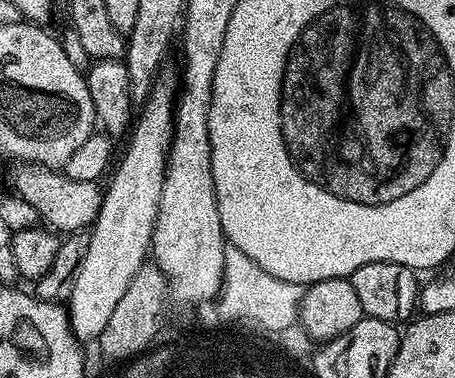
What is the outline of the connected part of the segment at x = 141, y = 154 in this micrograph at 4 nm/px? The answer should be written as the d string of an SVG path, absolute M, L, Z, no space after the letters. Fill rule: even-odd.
M165 78L157 79L152 88L152 94L144 101L138 112L138 119L131 125L130 135L127 137L128 149L124 157L115 165L111 173L112 181L108 188L103 189L100 209L96 215L96 222L87 233L89 249L86 256L78 265L75 276L72 278L72 292L66 301L68 320L72 323L72 332L81 342L99 341L102 330L106 330L106 322L110 322L110 314L118 307L122 294L126 294L126 286L130 286L130 278L138 274L142 266L142 257L152 247L152 231L158 214L158 202L162 198L164 185L164 171L168 161L168 147L172 144L172 121L174 119L174 84Z

